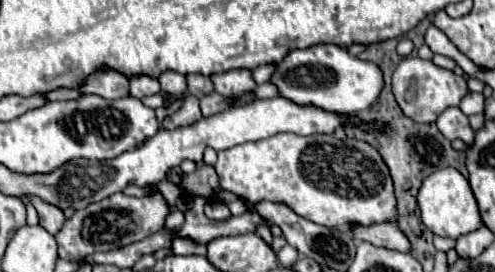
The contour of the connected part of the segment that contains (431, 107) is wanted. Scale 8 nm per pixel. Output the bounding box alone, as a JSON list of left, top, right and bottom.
[392,57,468,123]

